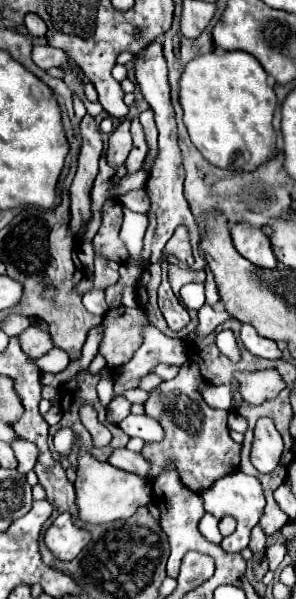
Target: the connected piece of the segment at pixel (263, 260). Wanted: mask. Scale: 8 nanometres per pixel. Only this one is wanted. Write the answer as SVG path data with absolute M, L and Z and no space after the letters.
M238 223L230 229L232 241L236 251L246 257L250 263L264 267L264 269L274 269L276 267L276 257L272 251L272 243L268 235L262 229L252 227L250 223Z

